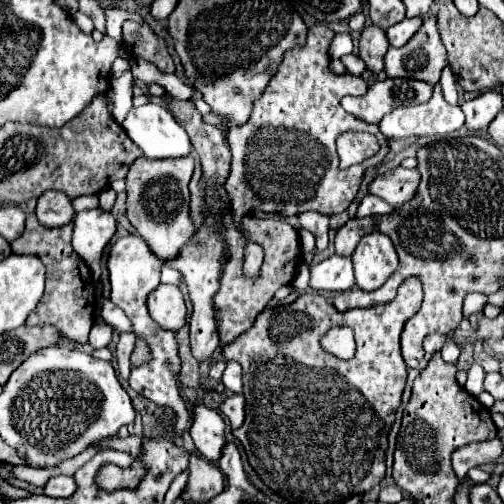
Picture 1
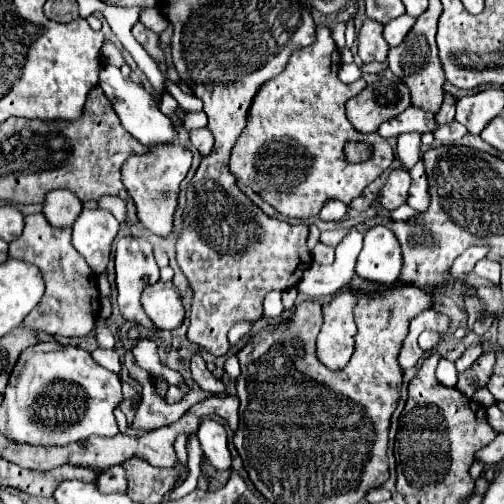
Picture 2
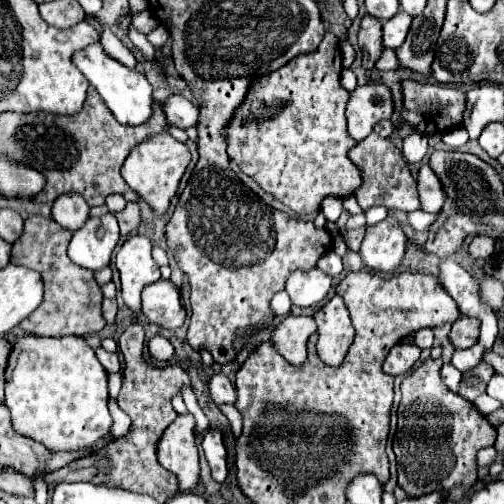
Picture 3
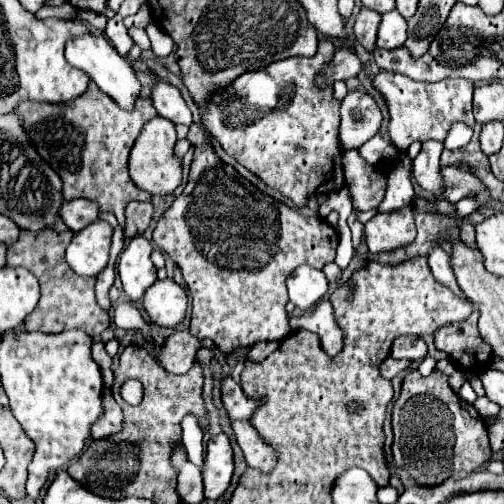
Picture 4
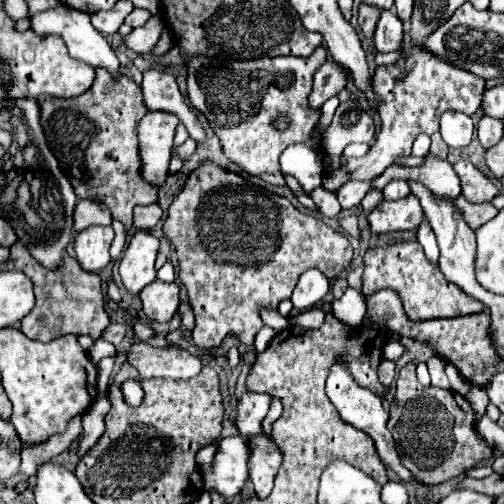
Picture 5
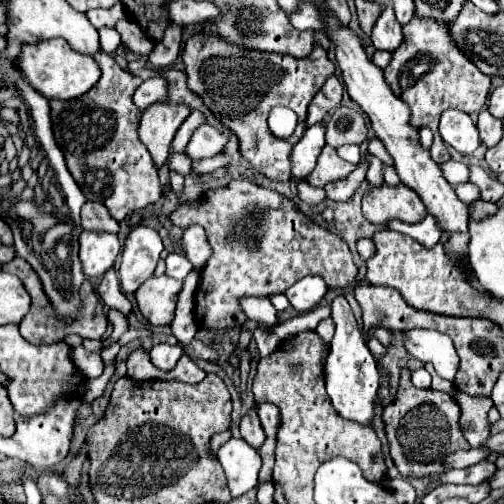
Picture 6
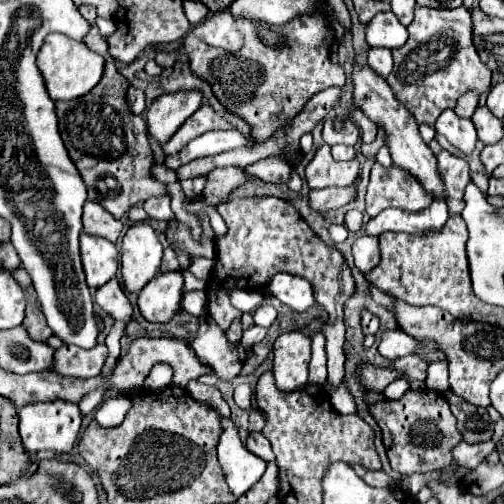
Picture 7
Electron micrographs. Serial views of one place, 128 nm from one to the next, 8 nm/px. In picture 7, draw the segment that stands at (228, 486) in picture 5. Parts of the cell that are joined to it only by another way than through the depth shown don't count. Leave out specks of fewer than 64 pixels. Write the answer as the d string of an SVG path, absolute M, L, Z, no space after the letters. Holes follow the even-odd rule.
M222 420L224 432L218 442L218 460L224 470L226 482L234 496L248 492L264 474L266 462L252 454L238 438L238 430L232 420Z

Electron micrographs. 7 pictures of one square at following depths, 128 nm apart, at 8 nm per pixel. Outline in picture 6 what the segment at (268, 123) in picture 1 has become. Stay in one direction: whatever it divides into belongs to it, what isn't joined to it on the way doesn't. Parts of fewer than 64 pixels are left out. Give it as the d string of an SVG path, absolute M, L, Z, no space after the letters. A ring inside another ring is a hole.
M206 32L194 34L184 50L182 62L186 64L188 88L202 98L218 120L236 134L240 144L240 154L250 162L254 170L276 182L290 180L290 148L306 132L306 110L314 94L322 88L324 80L336 70L328 60L324 48L314 48L308 58L294 58L282 54L268 54L256 50L244 50L218 36L208 36ZM248 82L248 86L246 86ZM274 106L292 108L298 114L298 126L290 140L276 138L266 124L268 112Z

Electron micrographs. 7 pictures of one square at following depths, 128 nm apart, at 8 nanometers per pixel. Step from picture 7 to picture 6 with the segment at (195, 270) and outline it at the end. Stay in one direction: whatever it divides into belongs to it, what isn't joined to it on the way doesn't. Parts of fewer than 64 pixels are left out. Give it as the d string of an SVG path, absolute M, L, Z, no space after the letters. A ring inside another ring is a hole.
M172 252L172 254L166 256L166 274L170 278L184 280L192 270L194 270L194 266L190 264L190 260L186 256L180 256L176 252Z

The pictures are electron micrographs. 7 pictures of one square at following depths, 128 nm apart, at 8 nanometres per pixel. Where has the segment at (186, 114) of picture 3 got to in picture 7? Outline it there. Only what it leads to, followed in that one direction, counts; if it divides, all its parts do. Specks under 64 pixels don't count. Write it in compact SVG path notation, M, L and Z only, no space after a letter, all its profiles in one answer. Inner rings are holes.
M138 88L128 90L128 102L130 102L130 108L134 114L142 114L146 110L146 96ZM210 130L210 132L204 132L204 138L188 142L178 154L166 156L164 166L170 170L178 170L182 164L188 164L190 160L216 156L220 152L246 146L248 142L250 140L246 140L238 130Z

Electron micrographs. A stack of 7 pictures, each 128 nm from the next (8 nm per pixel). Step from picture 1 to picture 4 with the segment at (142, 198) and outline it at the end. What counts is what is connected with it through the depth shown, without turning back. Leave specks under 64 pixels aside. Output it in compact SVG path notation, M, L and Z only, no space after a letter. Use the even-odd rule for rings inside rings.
M156 116L144 126L144 132L134 142L134 148L130 152L130 162L128 162L130 178L138 188L150 192L152 196L156 196L156 194L166 196L180 186L180 182L182 182L182 158L174 154L174 144L176 144L176 130L174 130L174 124L170 120Z

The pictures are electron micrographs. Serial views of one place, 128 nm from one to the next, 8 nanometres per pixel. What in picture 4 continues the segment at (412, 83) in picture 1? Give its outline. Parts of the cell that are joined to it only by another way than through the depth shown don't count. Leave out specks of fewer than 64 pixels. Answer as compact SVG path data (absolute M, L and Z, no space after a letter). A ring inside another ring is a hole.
M364 90L350 92L342 100L340 108L340 146L344 150L360 148L366 140L370 140L382 124L382 112L372 94Z

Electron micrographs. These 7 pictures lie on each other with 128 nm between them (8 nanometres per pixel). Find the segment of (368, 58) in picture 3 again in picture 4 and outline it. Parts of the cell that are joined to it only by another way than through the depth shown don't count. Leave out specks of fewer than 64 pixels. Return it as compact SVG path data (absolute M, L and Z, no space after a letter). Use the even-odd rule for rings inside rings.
M362 8L360 14L356 16L356 24L354 24L354 34L356 40L368 50L374 52L376 48L376 34L378 34L378 24L380 24L380 14Z

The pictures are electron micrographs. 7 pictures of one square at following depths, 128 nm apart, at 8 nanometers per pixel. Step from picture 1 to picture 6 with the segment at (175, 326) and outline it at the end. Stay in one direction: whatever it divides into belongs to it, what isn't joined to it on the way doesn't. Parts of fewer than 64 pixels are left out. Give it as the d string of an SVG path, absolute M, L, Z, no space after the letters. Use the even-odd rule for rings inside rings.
M154 276L152 280L148 280L148 284L140 286L140 292L136 292L138 308L144 314L144 318L152 324L166 326L174 320L180 290L182 282L168 276Z

